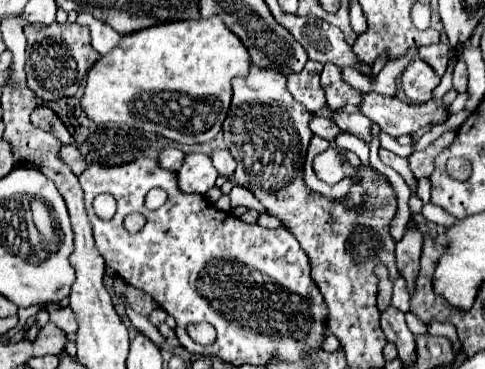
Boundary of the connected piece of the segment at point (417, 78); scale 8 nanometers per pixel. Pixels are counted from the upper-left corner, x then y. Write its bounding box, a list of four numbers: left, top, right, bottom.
[400,57,440,103]

